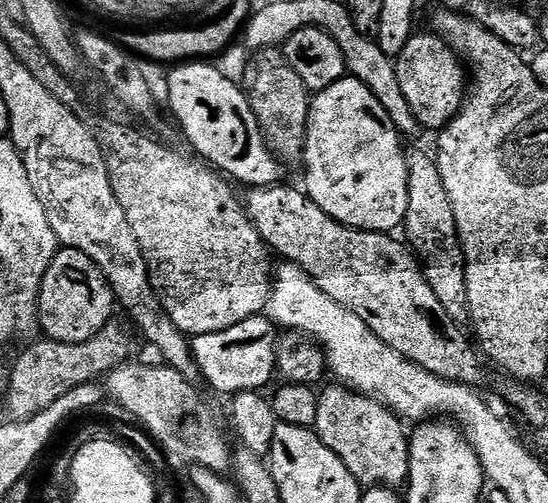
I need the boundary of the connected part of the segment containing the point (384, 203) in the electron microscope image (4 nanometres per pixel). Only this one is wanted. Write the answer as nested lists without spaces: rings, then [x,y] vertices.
[[[347,77],[328,85],[310,101],[304,152],[306,194],[328,217],[346,227],[397,232],[408,209],[409,171],[402,142],[392,117],[363,83]]]

